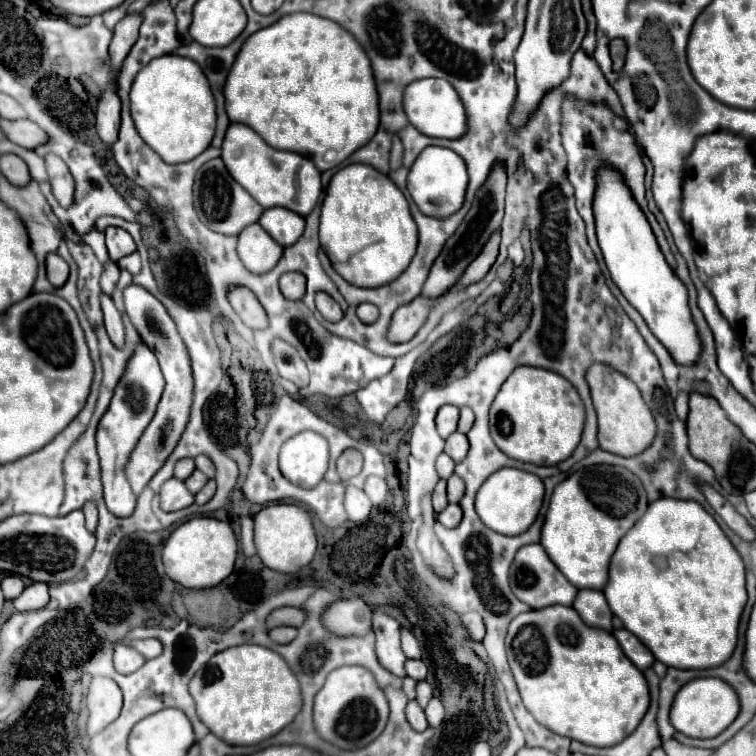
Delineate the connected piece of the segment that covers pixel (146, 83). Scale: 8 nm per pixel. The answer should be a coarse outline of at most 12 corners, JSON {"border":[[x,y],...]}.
{"border":[[176,54],[136,74],[130,114],[168,164],[216,128],[202,68]]}

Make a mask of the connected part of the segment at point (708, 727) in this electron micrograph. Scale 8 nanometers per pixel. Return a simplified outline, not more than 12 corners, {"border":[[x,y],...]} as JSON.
{"border":[[696,678],[674,696],[670,724],[714,738],[738,716],[736,692]]}

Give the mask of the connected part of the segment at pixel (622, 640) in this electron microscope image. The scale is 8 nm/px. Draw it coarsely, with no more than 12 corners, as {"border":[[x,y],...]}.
{"border":[[614,630],[614,638],[638,670],[654,662],[650,652],[632,632]]}

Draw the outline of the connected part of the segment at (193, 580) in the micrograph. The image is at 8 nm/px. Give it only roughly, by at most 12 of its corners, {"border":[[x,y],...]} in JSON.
{"border":[[196,516],[164,544],[170,580],[218,586],[234,570],[228,522]]}

